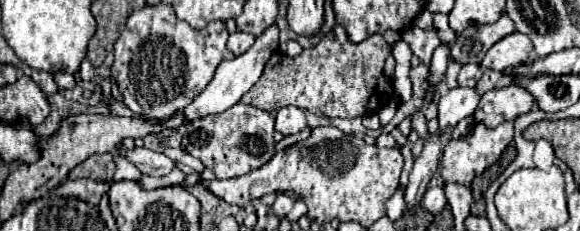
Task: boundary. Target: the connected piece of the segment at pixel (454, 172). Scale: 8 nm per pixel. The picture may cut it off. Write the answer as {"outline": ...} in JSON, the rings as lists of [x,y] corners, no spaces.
{"outline":[[[503,121],[501,125],[497,125],[495,129],[489,129],[481,123],[473,125],[473,129],[459,141],[451,139],[445,149],[443,149],[443,161],[441,161],[441,177],[445,181],[451,181],[451,183],[461,183],[465,187],[471,185],[473,177],[481,175],[489,165],[493,165],[503,149],[509,145],[509,141],[513,139],[513,123],[511,121]]]}

